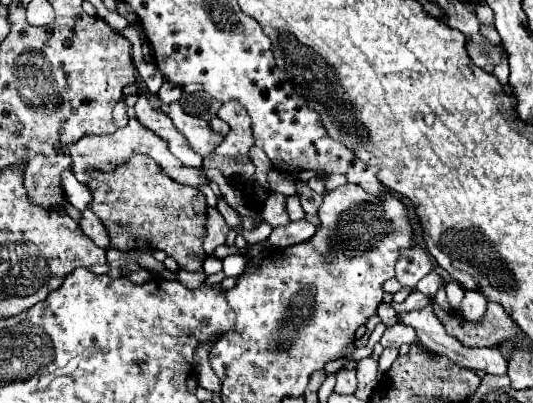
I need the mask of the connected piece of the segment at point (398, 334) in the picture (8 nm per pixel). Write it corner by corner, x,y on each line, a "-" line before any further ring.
397,323
397,325
389,327
389,329
383,333
383,337
381,337
381,345
383,345
383,347
397,347
397,349
399,349
403,343
409,343
409,345
415,343
415,345
417,345
419,349
423,349
429,357
437,357
435,351
431,351
429,347
425,347
425,345
419,341
415,329
409,327
409,325

